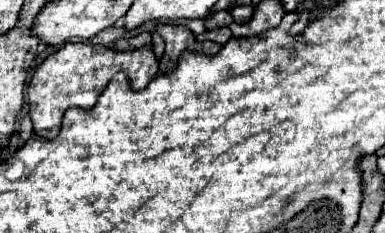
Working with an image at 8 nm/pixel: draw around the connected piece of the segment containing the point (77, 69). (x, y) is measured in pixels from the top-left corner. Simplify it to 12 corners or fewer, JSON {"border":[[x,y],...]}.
{"border":[[65,44],[35,70],[33,130],[59,134],[67,108],[89,110],[117,72],[135,90],[157,74],[149,46]]}

